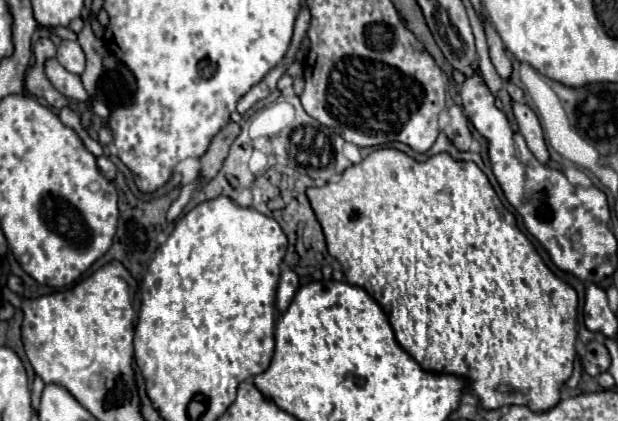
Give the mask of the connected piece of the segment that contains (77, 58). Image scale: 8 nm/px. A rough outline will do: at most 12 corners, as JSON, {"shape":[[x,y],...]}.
{"shape":[[62,41],[56,59],[80,75],[86,59],[78,41]]}

